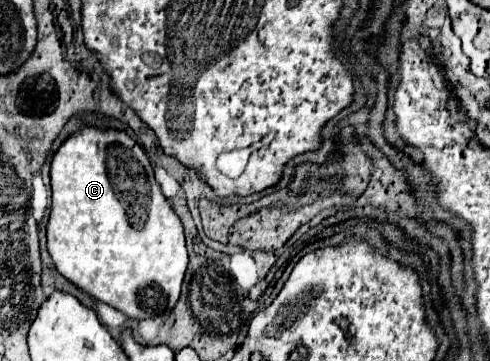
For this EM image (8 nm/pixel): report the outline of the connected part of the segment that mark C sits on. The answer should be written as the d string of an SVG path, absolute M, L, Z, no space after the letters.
M85 127L69 137L51 163L53 205L47 225L47 249L57 271L93 299L107 303L131 319L151 319L167 315L181 293L187 249L183 225L169 201L163 197L147 153L125 131Z

